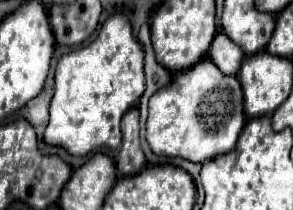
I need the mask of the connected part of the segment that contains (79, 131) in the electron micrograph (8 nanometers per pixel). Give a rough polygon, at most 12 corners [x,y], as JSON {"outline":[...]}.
{"outline":[[127,16],[61,56],[47,146],[121,146],[145,90]]}

